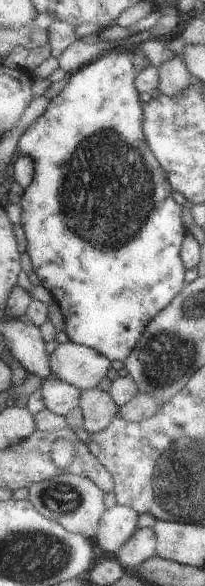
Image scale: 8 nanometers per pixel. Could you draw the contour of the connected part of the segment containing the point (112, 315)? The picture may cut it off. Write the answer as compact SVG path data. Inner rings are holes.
M120 45L112 48L99 59L92 61L74 73L69 85L51 100L48 110L21 136L16 152L20 156L33 156L36 161L36 176L34 182L24 191L21 205L23 208L22 225L27 235L28 251L31 254L36 273L41 284L47 286L54 294L56 302L60 303L66 315L66 333L74 342L86 345L108 358L125 361L138 346L139 340L147 332L148 325L166 308L183 290L184 273L187 271L180 258L180 249L186 230L182 220L182 205L176 204L170 198L170 185L166 182L166 173L156 158L145 133L145 103L136 86L138 76L135 59L129 49Z

